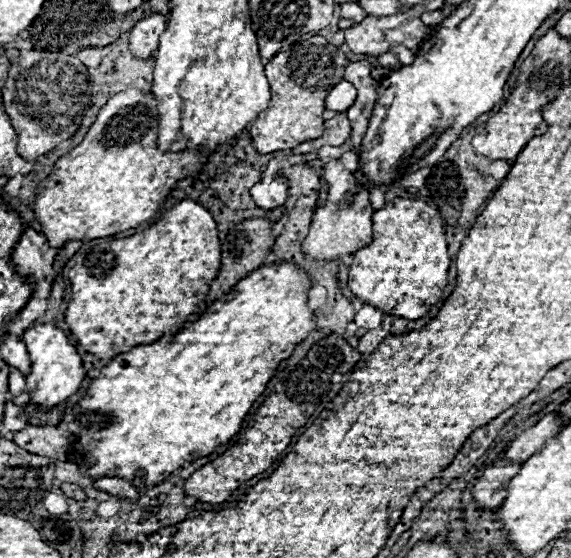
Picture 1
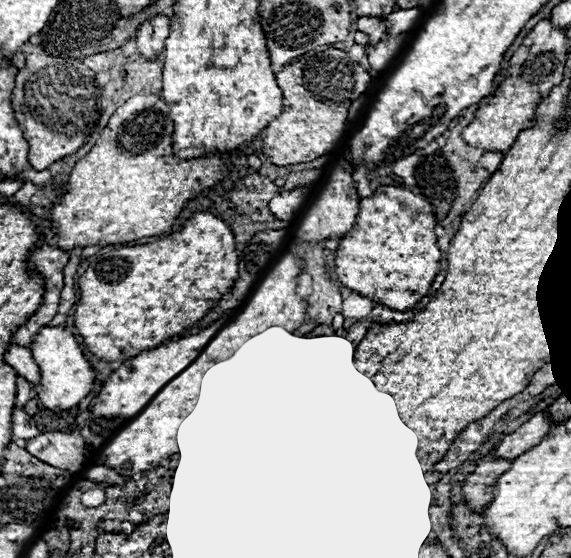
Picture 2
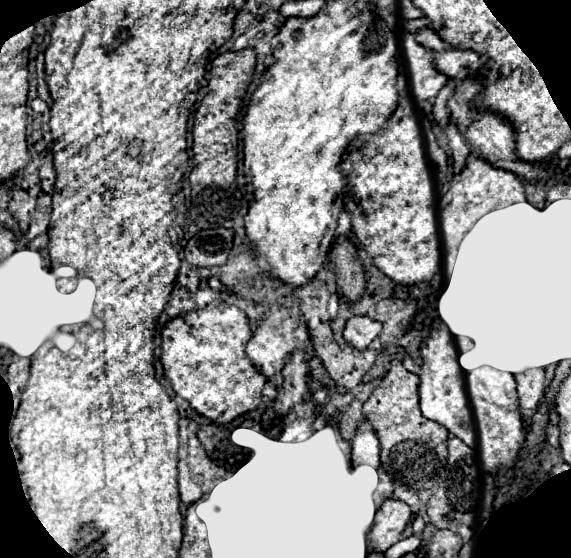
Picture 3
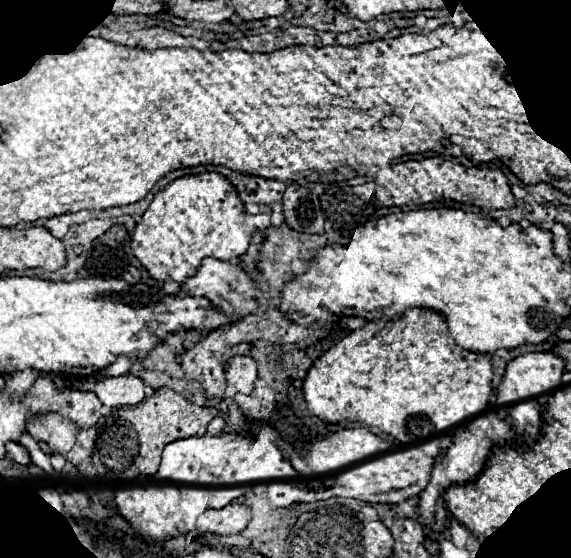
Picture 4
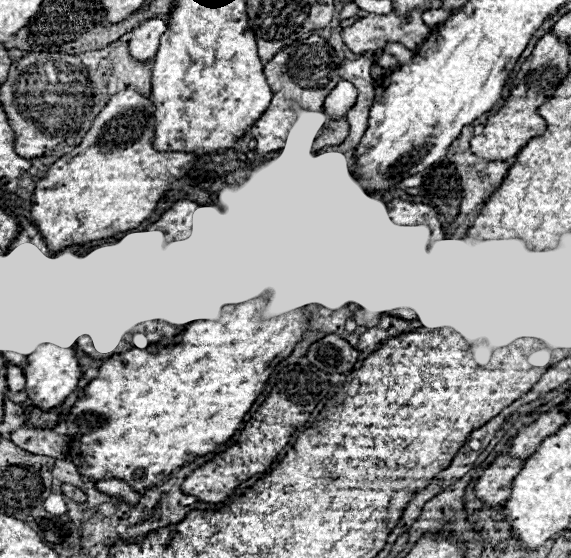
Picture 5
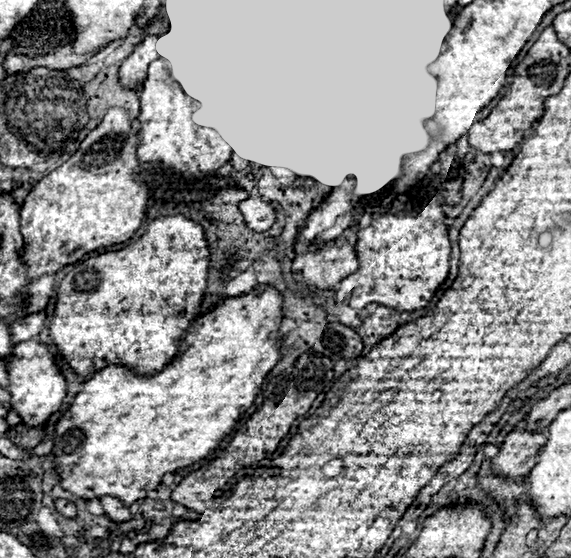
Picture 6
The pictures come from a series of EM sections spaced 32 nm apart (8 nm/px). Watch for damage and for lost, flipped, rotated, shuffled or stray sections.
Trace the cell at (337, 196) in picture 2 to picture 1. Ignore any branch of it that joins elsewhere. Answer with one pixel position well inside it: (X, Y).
(342, 227)

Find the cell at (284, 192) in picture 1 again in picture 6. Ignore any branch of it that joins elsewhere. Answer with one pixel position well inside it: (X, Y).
(259, 216)

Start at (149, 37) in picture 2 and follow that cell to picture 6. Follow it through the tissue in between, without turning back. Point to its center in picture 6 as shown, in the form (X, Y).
(132, 73)

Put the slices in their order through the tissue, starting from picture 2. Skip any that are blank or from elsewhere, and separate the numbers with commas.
2, 1, 5, 3, 4, 6

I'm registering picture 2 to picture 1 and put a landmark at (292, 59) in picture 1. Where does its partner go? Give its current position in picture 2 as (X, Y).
(306, 69)

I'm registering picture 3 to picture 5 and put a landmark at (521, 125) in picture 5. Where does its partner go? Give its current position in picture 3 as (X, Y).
(197, 544)

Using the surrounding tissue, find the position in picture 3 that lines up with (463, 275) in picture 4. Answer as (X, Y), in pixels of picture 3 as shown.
(317, 108)

